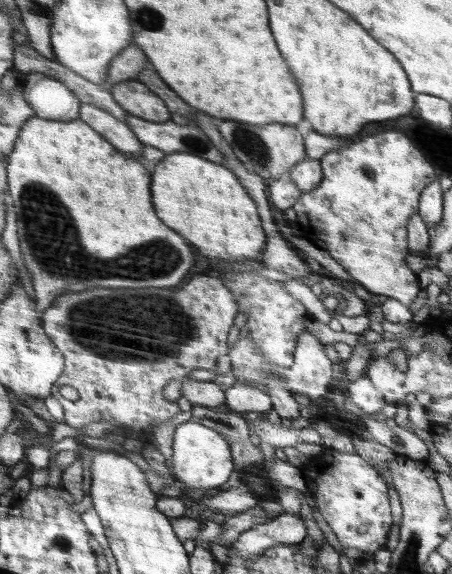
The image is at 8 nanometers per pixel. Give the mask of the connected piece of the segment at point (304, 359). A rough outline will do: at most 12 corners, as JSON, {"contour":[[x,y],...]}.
{"contour":[[310,332],[300,335],[297,361],[276,369],[286,391],[320,397],[332,361]]}

